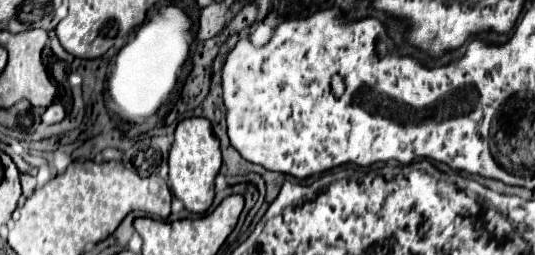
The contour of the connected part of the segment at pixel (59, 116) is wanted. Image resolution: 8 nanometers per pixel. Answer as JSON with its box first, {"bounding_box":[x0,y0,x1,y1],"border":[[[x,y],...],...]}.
{"bounding_box":[43,104,65,124],"border":[[[51,104],[45,114],[43,114],[43,122],[45,124],[57,124],[65,118],[65,108],[61,104]]]}

